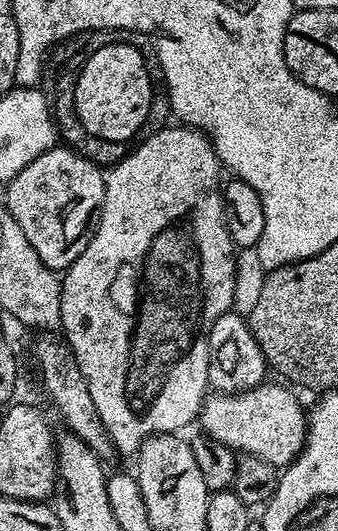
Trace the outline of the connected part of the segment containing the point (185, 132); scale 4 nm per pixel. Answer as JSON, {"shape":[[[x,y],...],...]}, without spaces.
{"shape":[[[174,126],[163,127],[160,132],[154,134],[148,140],[141,140],[136,144],[136,152],[134,150],[129,151],[127,156],[115,167],[107,173],[104,181],[104,209],[100,215],[100,221],[96,227],[96,233],[94,238],[90,238],[90,246],[86,246],[86,250],[82,250],[82,254],[78,254],[78,258],[70,265],[69,268],[63,273],[62,283],[60,285],[60,322],[62,325],[63,335],[66,337],[66,343],[69,348],[72,349],[72,353],[76,356],[78,366],[82,370],[82,374],[86,378],[86,382],[90,386],[90,398],[94,398],[94,406],[98,406],[98,414],[102,418],[102,422],[106,426],[106,430],[110,434],[112,444],[116,447],[117,453],[121,457],[131,454],[139,453],[144,441],[150,436],[159,436],[161,434],[176,434],[184,428],[188,423],[195,421],[200,415],[200,410],[204,406],[206,399],[206,393],[209,391],[210,385],[208,382],[208,342],[207,339],[201,338],[207,333],[211,324],[215,322],[224,312],[229,311],[233,307],[232,299],[236,296],[236,255],[238,255],[238,249],[233,244],[230,234],[228,233],[228,227],[224,221],[224,194],[222,191],[222,179],[220,180],[220,172],[222,173],[222,165],[220,159],[216,157],[216,152],[212,148],[212,141],[204,135],[203,132],[190,128],[187,126],[176,126],[180,128],[174,128]]]}

